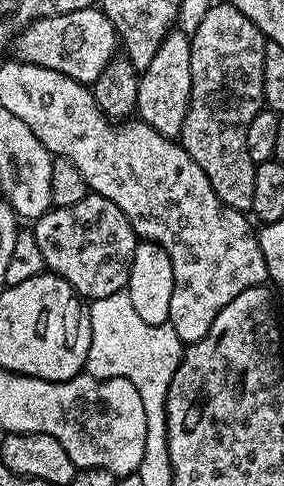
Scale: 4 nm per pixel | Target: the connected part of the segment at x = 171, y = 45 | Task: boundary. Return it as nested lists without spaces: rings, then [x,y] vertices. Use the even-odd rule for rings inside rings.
[[[182,32],[169,33],[165,36],[161,48],[157,48],[149,68],[140,73],[135,105],[138,117],[145,124],[157,128],[161,136],[178,139],[185,124],[192,84],[190,37]]]

